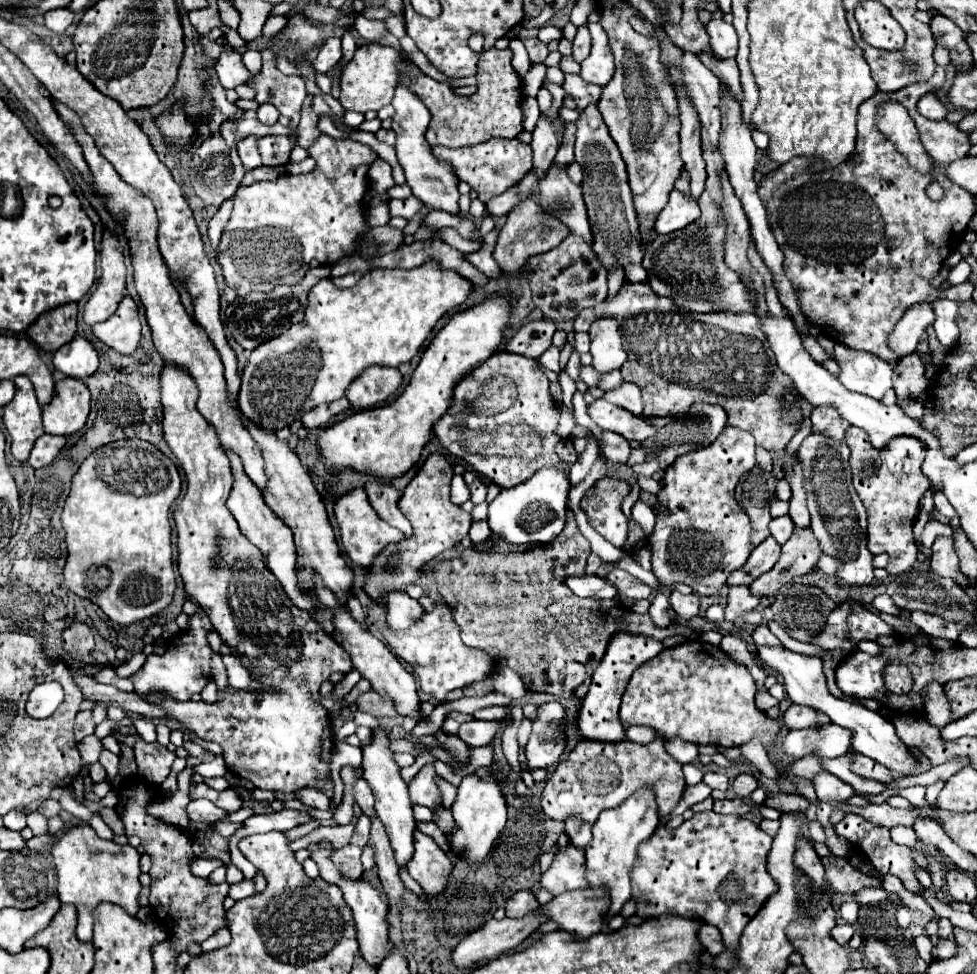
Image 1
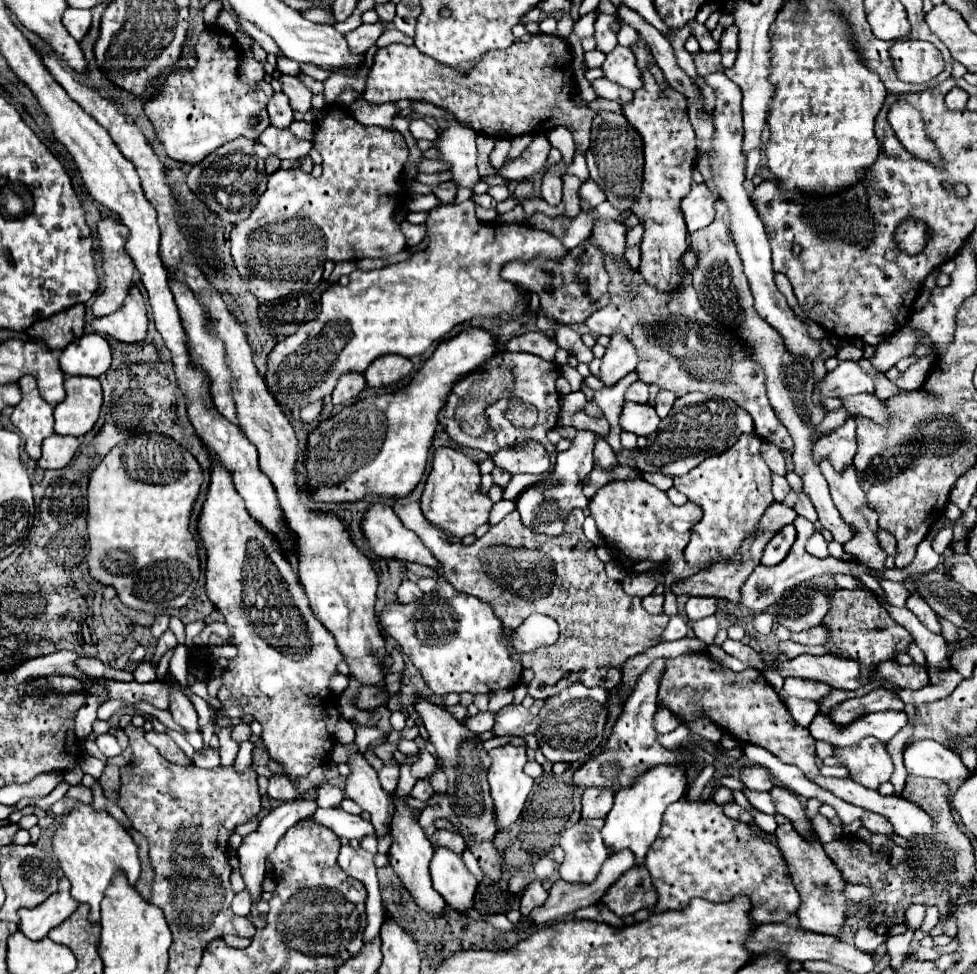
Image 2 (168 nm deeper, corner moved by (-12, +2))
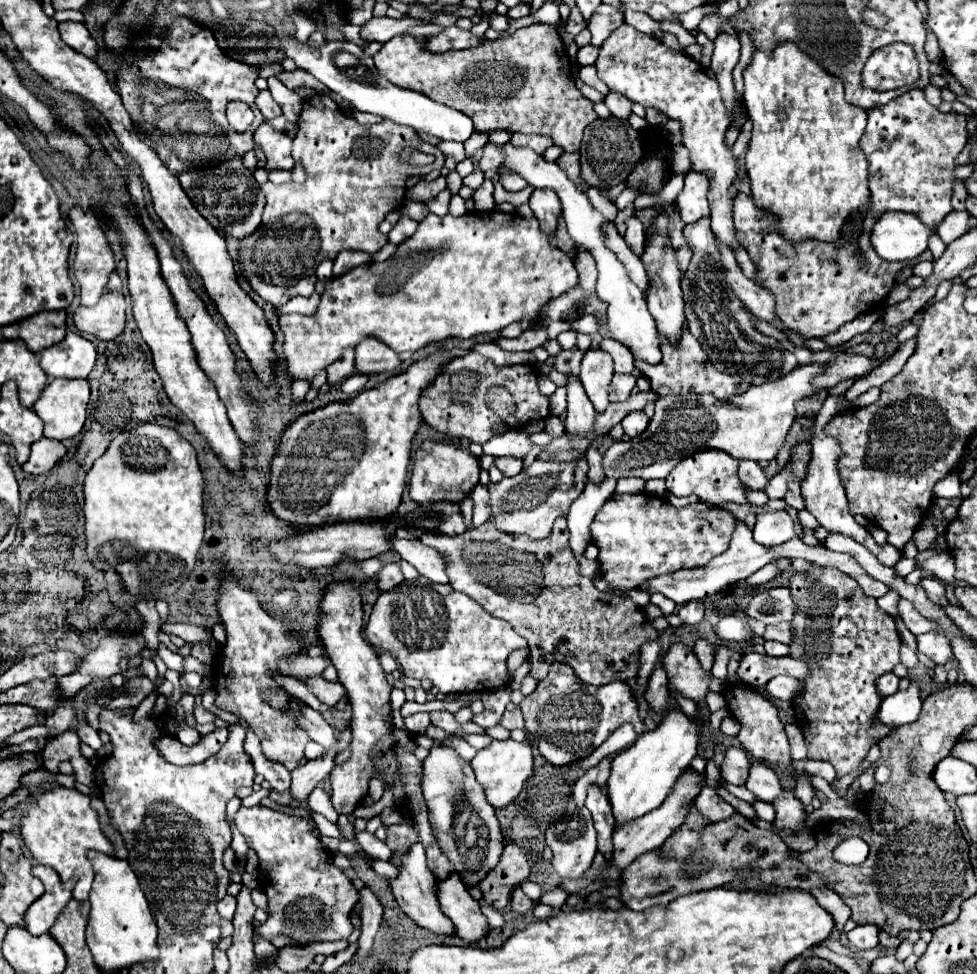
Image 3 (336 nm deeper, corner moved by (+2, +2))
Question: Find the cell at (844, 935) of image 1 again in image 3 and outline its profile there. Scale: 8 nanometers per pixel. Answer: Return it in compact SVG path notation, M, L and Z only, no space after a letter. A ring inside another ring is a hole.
M862 924L848 932L848 940L858 950L870 950L878 946L878 932L880 928L876 924Z

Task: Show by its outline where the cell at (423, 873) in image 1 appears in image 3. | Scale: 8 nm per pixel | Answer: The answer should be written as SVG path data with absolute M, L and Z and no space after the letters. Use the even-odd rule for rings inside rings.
M456 872L438 882L438 902L442 912L454 922L456 936L464 940L466 946L476 946L488 936L488 920Z

